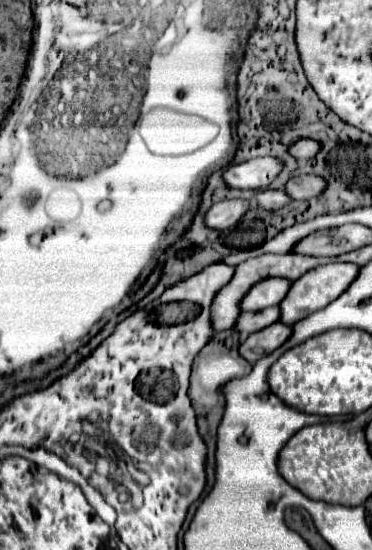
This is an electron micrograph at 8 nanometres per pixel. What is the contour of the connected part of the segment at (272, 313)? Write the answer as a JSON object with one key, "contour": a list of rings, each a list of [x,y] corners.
{"contour":[[[266,307],[264,311],[258,311],[258,313],[240,313],[236,323],[234,323],[234,329],[238,333],[254,333],[270,323],[276,323],[278,321],[278,307]]]}

